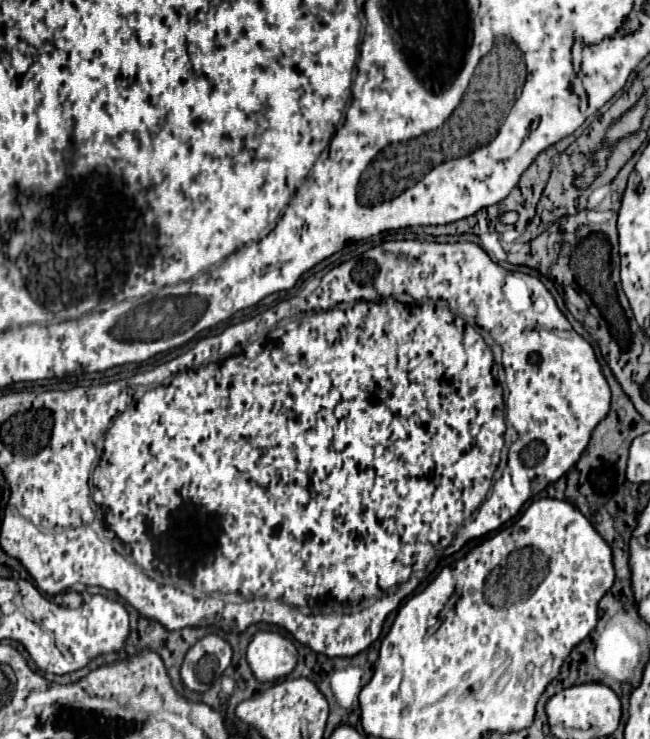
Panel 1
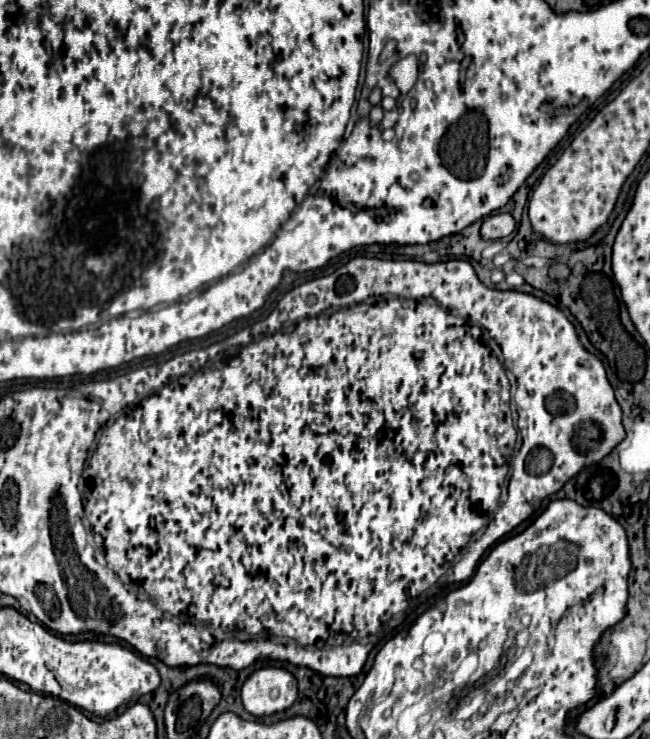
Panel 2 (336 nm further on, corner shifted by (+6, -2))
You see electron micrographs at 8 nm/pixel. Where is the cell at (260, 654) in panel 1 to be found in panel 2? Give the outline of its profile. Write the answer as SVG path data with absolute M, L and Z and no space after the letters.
M264 666L248 676L242 686L242 704L254 716L270 716L286 710L298 696L296 678L274 666Z

